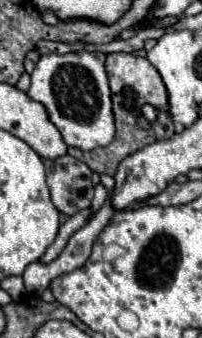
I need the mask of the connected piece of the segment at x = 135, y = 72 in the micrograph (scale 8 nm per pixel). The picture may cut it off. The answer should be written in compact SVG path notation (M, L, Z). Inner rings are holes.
M110 53L106 59L106 71L108 71L110 89L112 89L112 105L114 105L112 111L114 111L114 121L116 121L116 137L108 147L98 147L94 151L80 151L76 147L70 147L68 153L74 155L76 159L82 159L92 171L112 175L116 171L118 163L126 155L132 155L134 151L142 149L144 145L150 145L154 141L168 139L170 135L174 135L174 123L170 117L168 91L164 87L164 81L146 57L134 57L130 53ZM146 103L150 103L152 107L158 109L158 121L152 123L150 127L140 127L140 123L138 123L140 107Z

